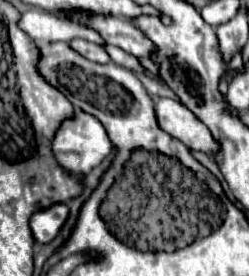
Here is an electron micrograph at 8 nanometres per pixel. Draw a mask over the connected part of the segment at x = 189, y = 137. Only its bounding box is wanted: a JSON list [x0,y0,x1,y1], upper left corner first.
[155,98,219,154]

